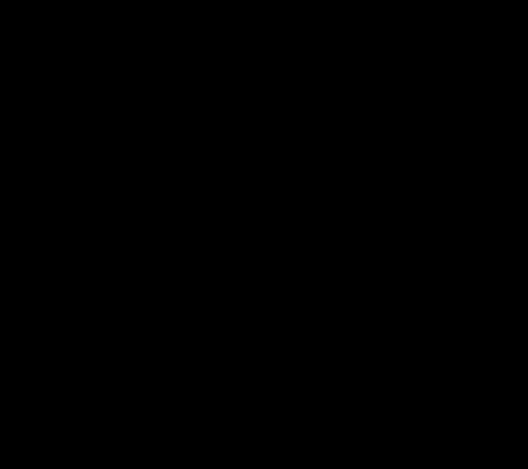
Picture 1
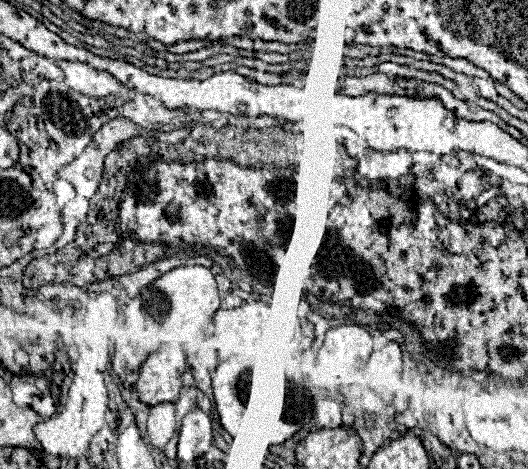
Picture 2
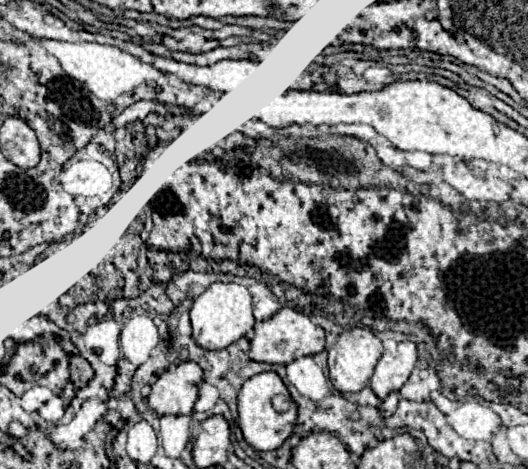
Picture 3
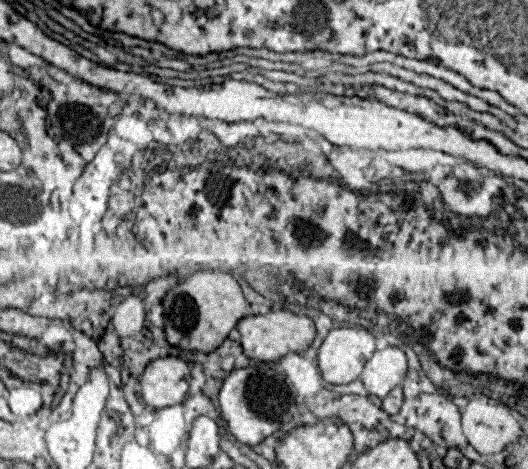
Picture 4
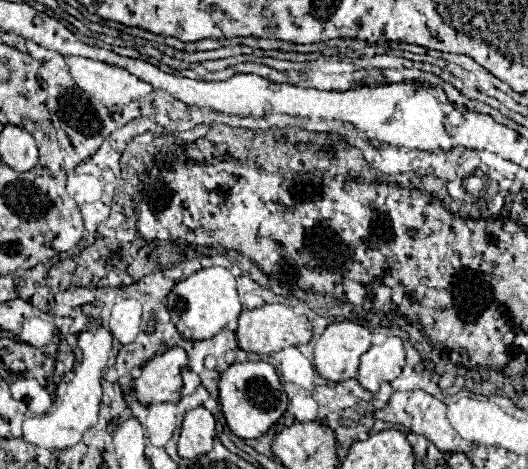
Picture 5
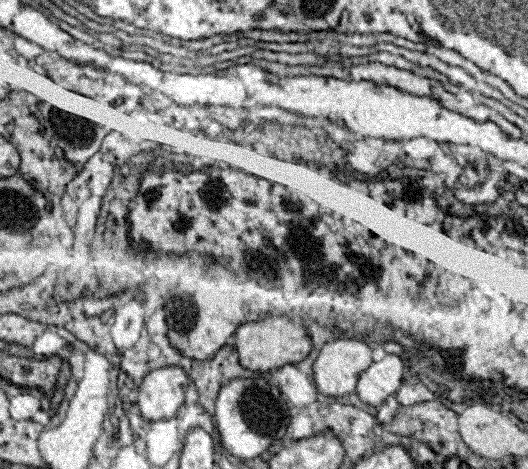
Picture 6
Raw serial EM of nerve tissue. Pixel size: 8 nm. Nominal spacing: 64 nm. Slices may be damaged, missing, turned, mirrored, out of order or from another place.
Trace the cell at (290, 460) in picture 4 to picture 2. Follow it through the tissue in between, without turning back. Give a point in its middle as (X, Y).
(332, 457)

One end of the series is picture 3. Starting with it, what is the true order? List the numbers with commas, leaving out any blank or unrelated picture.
3, 5, 2, 6, 4

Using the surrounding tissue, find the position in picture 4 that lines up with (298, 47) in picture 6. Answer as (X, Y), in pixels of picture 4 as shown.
(291, 63)

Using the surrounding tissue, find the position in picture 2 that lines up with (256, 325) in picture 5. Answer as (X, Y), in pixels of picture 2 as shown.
(236, 323)

